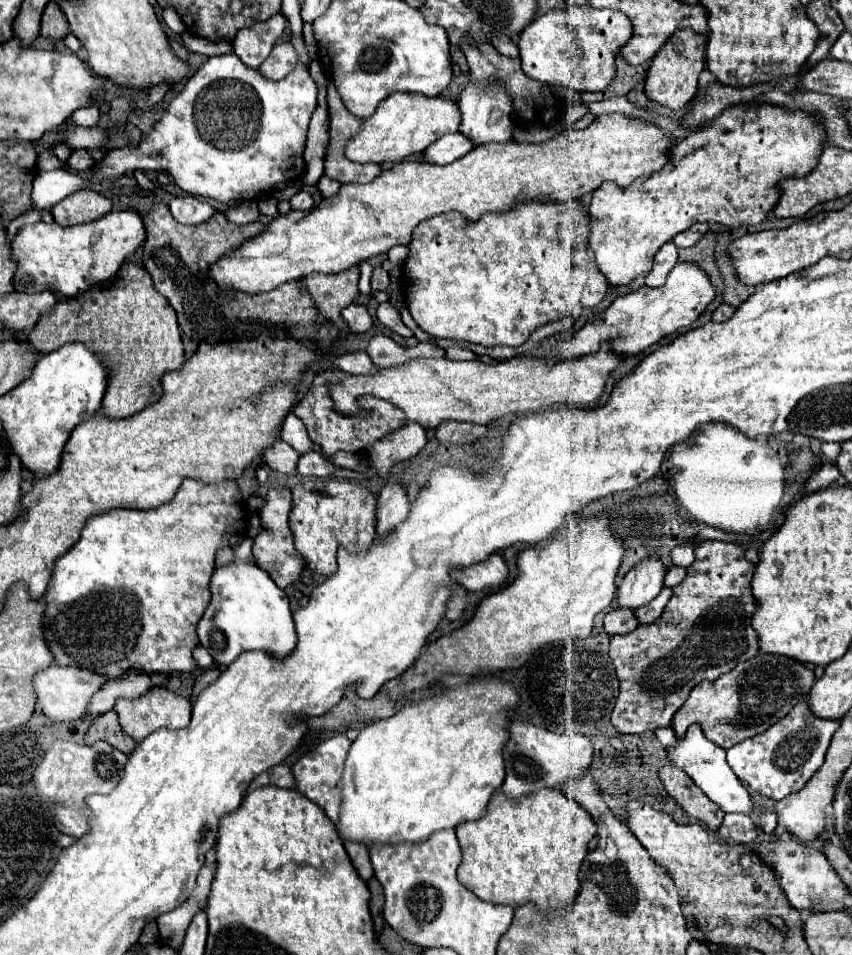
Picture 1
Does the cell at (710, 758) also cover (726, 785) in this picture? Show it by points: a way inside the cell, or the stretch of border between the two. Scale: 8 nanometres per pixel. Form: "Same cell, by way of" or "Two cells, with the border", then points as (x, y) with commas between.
Same cell, by way of (718, 761)

